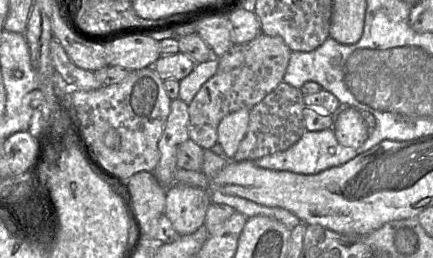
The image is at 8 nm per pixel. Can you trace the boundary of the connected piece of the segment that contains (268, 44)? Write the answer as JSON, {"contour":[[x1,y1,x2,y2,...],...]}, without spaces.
{"contour":[[261,33,255,39,247,43,233,45,224,55,218,57,217,72,202,85,189,104,189,139,201,146,204,150,211,149,217,144,218,126,224,117,244,108,253,108,283,82,291,52,292,51,282,38]]}

